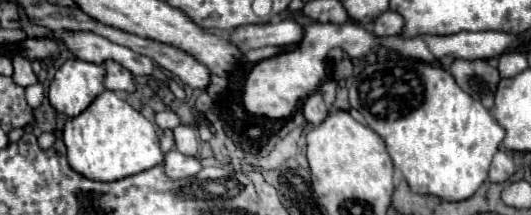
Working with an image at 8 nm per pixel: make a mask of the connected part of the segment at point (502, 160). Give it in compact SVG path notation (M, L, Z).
M497 151L493 161L491 161L491 167L489 167L489 181L493 183L503 183L507 181L511 175L515 173L515 163L513 159L505 153L505 151Z

